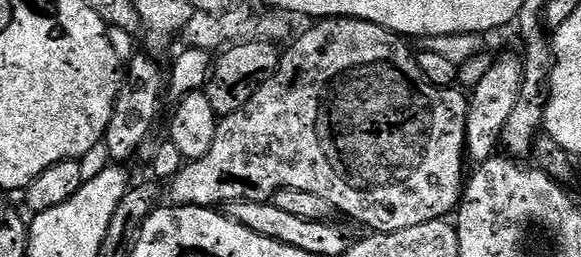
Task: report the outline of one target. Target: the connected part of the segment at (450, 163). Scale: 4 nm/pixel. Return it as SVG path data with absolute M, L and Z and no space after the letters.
M331 17L310 25L313 26L302 37L292 38L288 46L290 49L286 48L282 52L275 75L271 75L271 79L261 84L259 91L251 95L249 102L239 107L239 111L218 120L215 143L211 143L211 151L207 151L203 159L182 164L182 169L172 174L168 182L169 189L167 185L167 197L170 197L170 202L173 205L221 207L224 201L268 202L281 189L294 189L315 195L326 206L334 205L339 212L346 213L351 220L358 221L361 225L366 225L369 228L366 230L373 233L407 231L407 227L419 227L428 221L448 218L460 206L463 190L467 184L465 123L469 114L469 103L466 94L457 87L429 84L421 75L421 66L415 53L413 57L412 51L405 46L408 44L398 34L390 29L384 29L381 25L360 21L357 17Z

